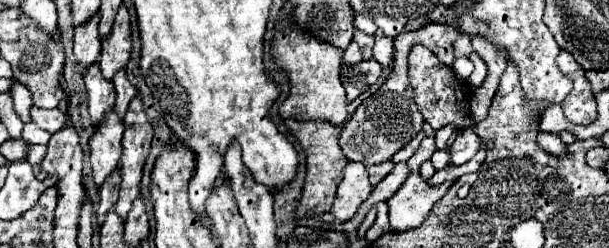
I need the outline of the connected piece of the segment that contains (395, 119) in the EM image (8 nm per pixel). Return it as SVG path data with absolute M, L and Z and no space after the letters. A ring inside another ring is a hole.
M428 23L418 31L400 33L394 39L394 69L392 69L388 81L372 97L364 99L362 105L352 115L352 119L348 119L344 123L340 147L342 147L344 155L348 157L348 161L358 161L358 163L364 163L366 167L380 163L380 161L388 161L394 155L394 151L402 149L406 143L410 143L422 131L424 119L412 99L412 87L410 87L408 75L406 75L406 57L414 45L424 45L434 51L434 55L440 59L440 62L452 65L454 55L470 55L474 51L468 35L458 35L458 37L456 35L458 35L458 31L452 25ZM452 43L454 43L454 53L452 53Z

